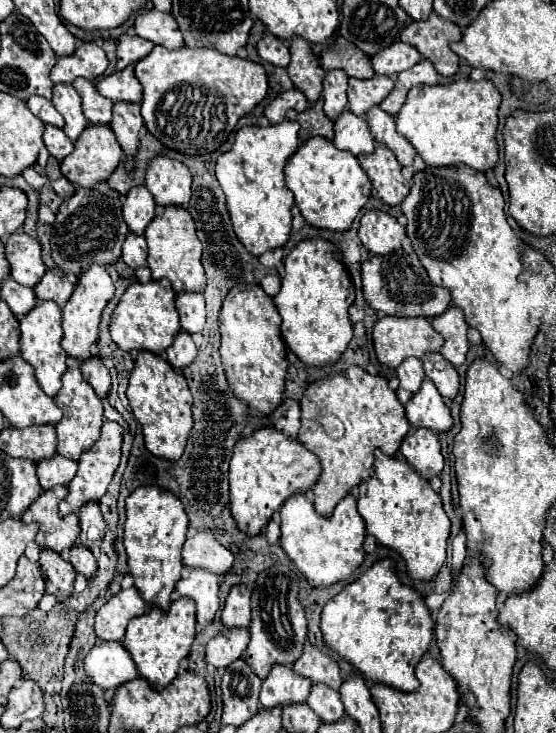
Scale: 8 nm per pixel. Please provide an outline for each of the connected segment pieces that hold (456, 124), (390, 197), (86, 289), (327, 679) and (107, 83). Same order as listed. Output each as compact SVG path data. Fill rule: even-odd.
M465 78L461 82L451 82L451 84L419 84L413 86L407 94L405 104L401 106L397 118L397 130L403 134L415 150L421 154L427 166L453 166L453 164L467 164L473 170L489 170L497 164L497 142L495 142L495 132L497 132L497 108L501 104L501 92L497 86L483 78L483 80L471 80Z
M377 144L371 154L361 154L359 164L369 174L373 192L387 204L399 204L409 194L409 180L403 178L403 166L391 148Z
M91 264L87 266L81 276L79 276L79 282L69 298L69 302L65 304L63 308L63 348L69 356L75 356L79 360L85 360L91 356L91 346L97 342L97 328L99 328L99 320L101 320L101 312L105 308L105 304L109 302L109 298L113 296L115 288L113 288L113 282L111 282L111 276L109 272L99 266L99 264Z
M311 644L305 646L301 658L293 664L293 668L299 674L305 674L313 682L325 682L327 686L333 686L335 690L341 686L341 670L337 660L333 660L329 654L321 652L319 646Z
M127 66L121 72L113 72L111 76L105 76L101 82L97 82L99 94L111 98L111 100L129 100L139 102L143 96L143 86L135 78L133 66Z

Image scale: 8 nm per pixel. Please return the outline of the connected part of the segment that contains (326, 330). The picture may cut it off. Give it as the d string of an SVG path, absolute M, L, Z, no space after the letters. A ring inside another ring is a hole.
M323 238L301 240L285 258L283 270L285 276L281 278L281 290L273 298L283 318L283 340L307 366L335 362L353 338L353 326L347 310L355 300L355 296L351 296L351 278L335 244Z

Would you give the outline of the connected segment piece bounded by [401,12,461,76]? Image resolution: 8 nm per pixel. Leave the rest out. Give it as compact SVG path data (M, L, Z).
M437 12L423 22L413 22L401 32L403 42L411 42L427 60L433 62L439 74L451 76L459 68L459 58L449 48L451 40L461 40L461 28L447 22Z

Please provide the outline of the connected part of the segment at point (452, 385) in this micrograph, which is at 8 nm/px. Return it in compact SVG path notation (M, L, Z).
M439 352L425 354L425 358L421 358L421 360L423 360L423 366L425 366L427 378L433 380L439 394L447 400L455 398L457 392L459 392L459 374L457 374L455 366L449 364Z

